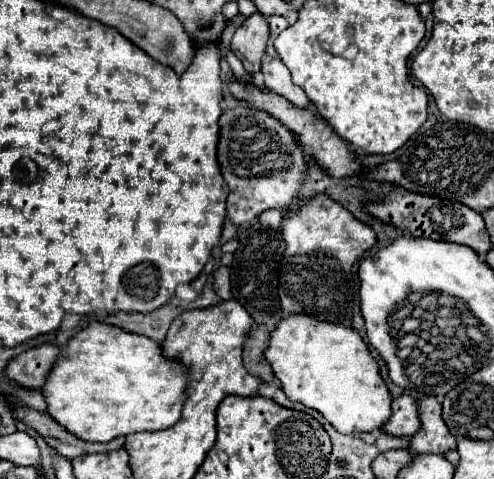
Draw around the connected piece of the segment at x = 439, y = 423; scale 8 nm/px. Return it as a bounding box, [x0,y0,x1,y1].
[409,396,457,454]

